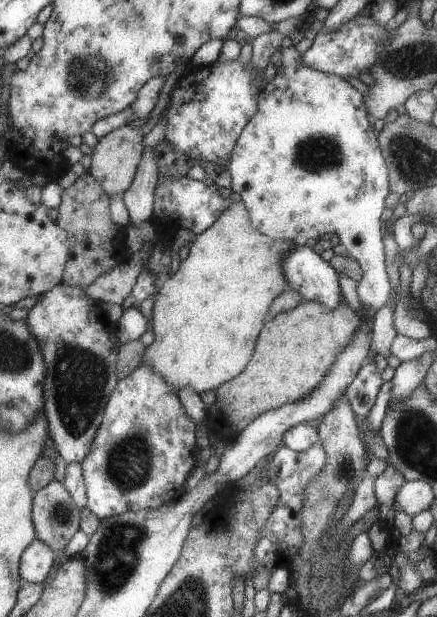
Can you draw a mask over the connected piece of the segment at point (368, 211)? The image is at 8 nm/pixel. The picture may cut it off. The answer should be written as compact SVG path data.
M294 45L283 48L280 50L280 54L279 71L276 72L271 81L263 84L262 91L258 93L256 112L250 117L246 127L242 129L242 133L230 153L230 159L226 161L226 170L229 171L229 177L231 178L231 186L228 191L233 191L233 193L239 195L249 213L251 225L260 234L266 234L267 237L275 240L293 240L295 245L303 245L309 237L317 237L325 235L325 233L327 235L337 235L338 243L345 247L348 257L358 263L362 273L356 284L358 299L365 309L375 312L376 309L382 308L382 305L390 299L393 289L390 285L389 275L386 273L386 265L383 265L383 246L385 243L381 243L381 229L379 229L381 227L381 221L379 221L381 213L387 213L383 209L383 199L389 193L390 189L387 189L387 183L390 183L390 181L387 181L388 169L385 167L386 161L383 161L385 155L382 154L381 146L377 145L378 137L375 137L375 131L373 131L373 127L367 119L367 113L365 113L365 99L345 78L335 74L323 73L306 66L302 62L302 55L295 50Z

